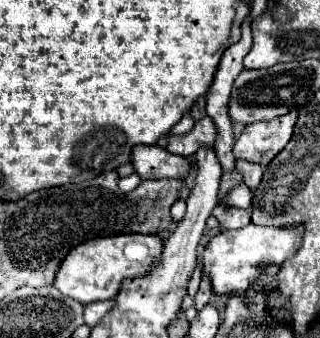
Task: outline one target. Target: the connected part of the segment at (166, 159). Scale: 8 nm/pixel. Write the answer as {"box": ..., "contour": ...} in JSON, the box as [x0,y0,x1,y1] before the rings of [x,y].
{"box":[130,145,190,179],"contour":[[[136,145],[130,163],[140,179],[184,179],[190,171],[186,157],[168,153],[158,145]]]}

